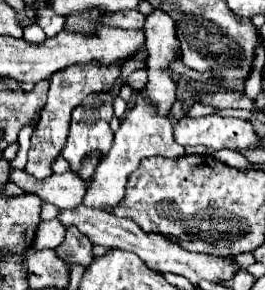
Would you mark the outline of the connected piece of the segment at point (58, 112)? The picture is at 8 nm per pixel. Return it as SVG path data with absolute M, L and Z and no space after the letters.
M87 63L87 65L73 65L73 67L67 67L65 71L59 71L51 77L51 89L49 89L49 97L47 97L47 103L45 103L45 109L41 111L41 119L39 119L39 125L35 127L37 131L33 131L33 137L31 137L31 149L29 149L29 161L25 165L25 171L37 179L45 179L49 177L53 171L51 171L51 165L53 161L61 155L61 149L65 147L65 141L67 141L67 133L69 133L69 121L71 121L71 111L91 93L97 93L97 91L109 91L115 83L115 79L119 77L121 73L121 67L123 63L119 65L111 65L111 67L105 67L105 65L99 65L99 63Z

